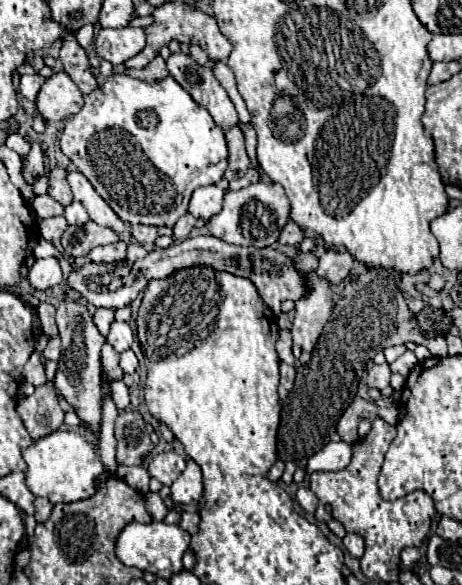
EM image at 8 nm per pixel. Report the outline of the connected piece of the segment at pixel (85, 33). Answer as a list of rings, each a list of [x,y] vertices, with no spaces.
[[[84,25],[84,27],[76,33],[76,39],[78,39],[78,43],[80,43],[84,49],[88,49],[88,45],[94,41],[94,31],[92,31],[92,25]]]

